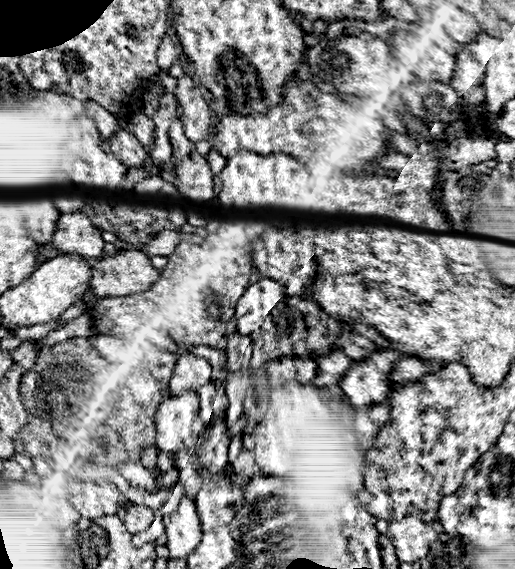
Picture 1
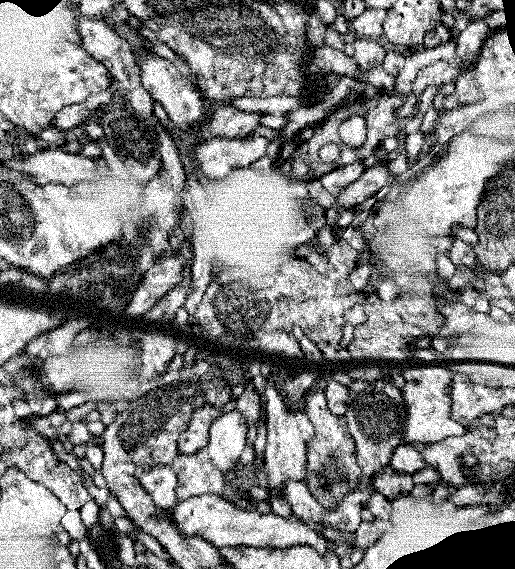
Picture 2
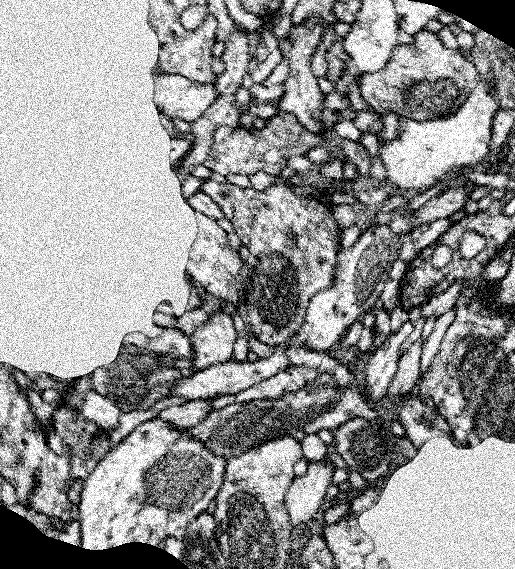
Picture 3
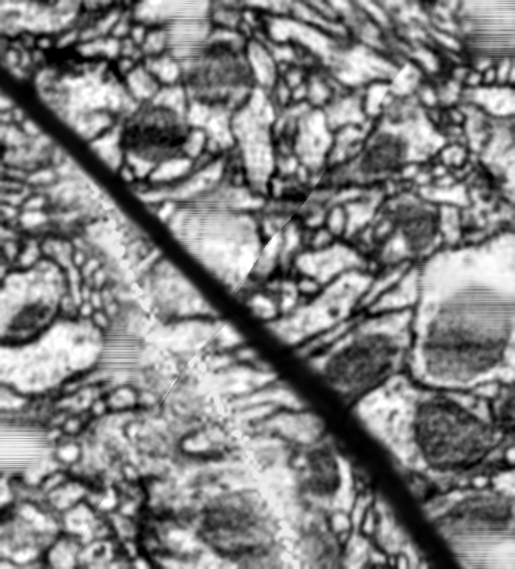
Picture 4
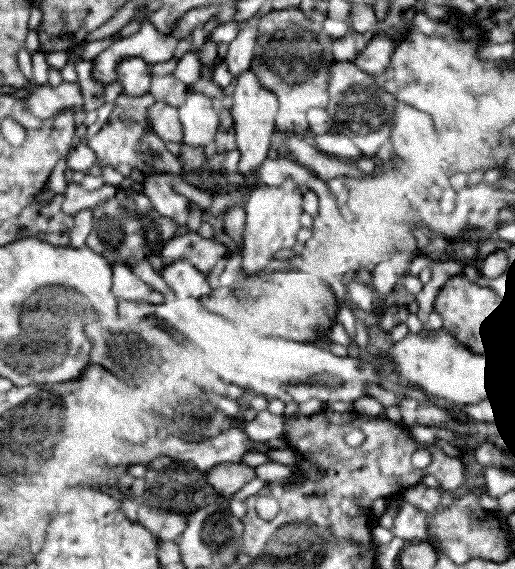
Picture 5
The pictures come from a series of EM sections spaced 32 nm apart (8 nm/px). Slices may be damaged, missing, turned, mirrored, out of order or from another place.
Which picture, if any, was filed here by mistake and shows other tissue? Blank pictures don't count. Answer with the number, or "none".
1

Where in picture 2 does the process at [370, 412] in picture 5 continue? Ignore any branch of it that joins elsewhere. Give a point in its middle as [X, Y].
[338, 178]

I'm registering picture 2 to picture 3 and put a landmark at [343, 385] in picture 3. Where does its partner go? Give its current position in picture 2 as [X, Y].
[190, 202]

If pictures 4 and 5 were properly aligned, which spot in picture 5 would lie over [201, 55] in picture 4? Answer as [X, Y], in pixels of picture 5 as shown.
[310, 33]

